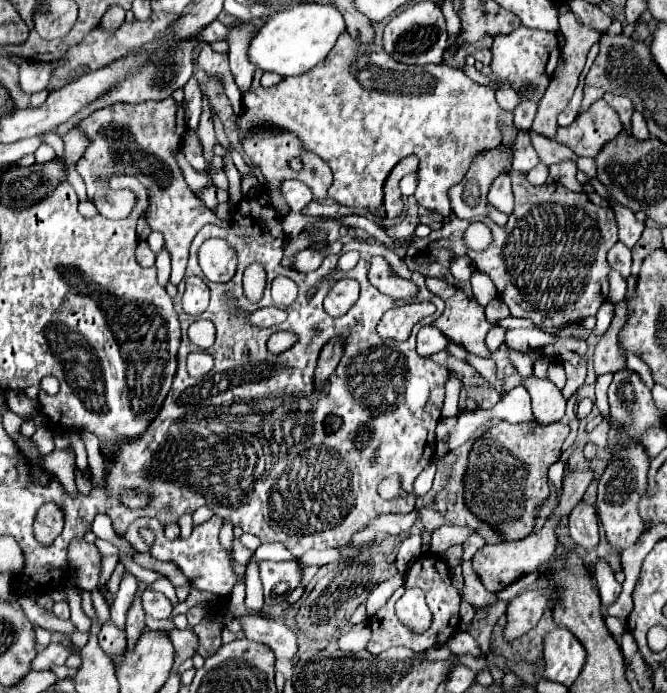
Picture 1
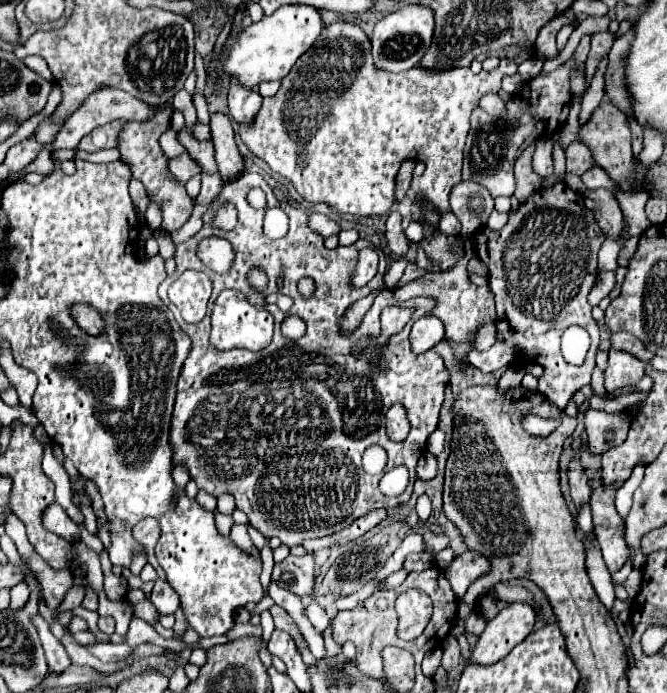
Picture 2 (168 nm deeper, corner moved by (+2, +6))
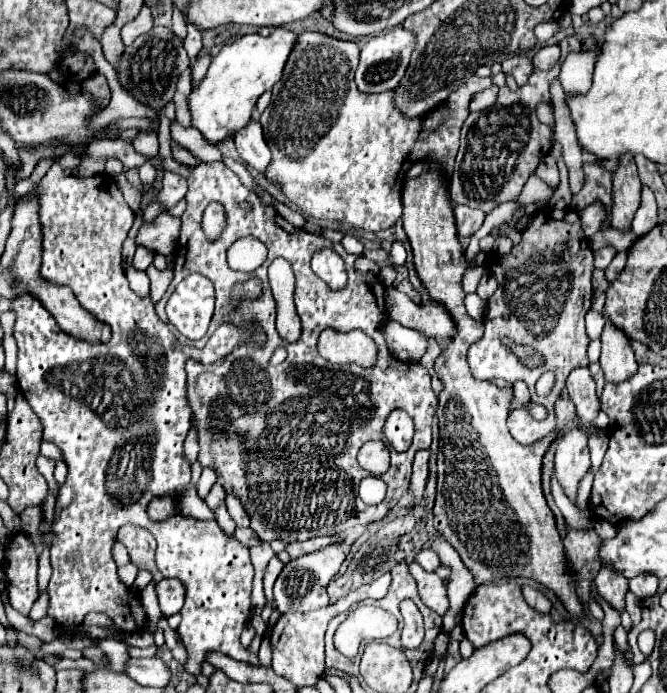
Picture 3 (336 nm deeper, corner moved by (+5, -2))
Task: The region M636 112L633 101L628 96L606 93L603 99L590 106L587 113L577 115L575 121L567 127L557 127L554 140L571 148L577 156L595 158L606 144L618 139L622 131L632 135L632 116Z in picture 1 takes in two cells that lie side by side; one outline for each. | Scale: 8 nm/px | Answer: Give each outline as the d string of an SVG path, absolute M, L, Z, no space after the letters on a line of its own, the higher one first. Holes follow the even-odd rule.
M606 93L603 96L603 99L605 99L605 102L618 112L618 116L621 119L626 134L632 135L632 116L634 112L636 112L633 101L630 100L628 96L613 93Z
M600 99L590 106L587 113L577 115L577 118L575 118L572 124L567 127L557 127L556 131L554 136L556 142L571 148L573 152L576 152L578 157L595 158L599 155L599 152L603 151L606 144L618 139L624 128L618 112L611 105L607 104L605 99Z

